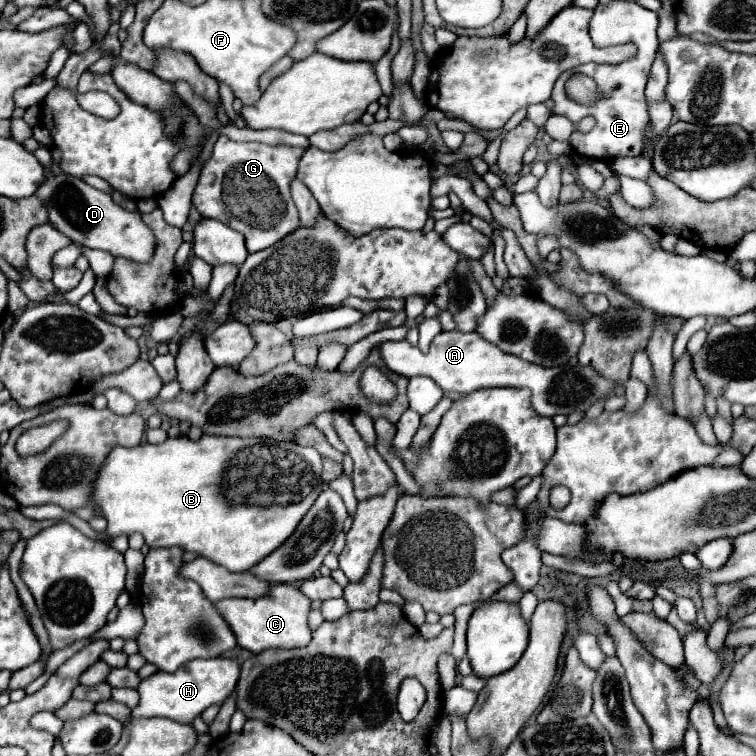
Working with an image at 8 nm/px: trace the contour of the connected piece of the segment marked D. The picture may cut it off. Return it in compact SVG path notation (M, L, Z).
M66 174L54 176L52 180L46 180L42 188L38 188L36 196L40 196L48 204L50 224L62 234L66 234L72 242L104 250L114 258L128 258L134 262L150 262L154 258L156 238L152 228L142 222L140 212L124 210L112 200L110 194L88 186L80 178Z

